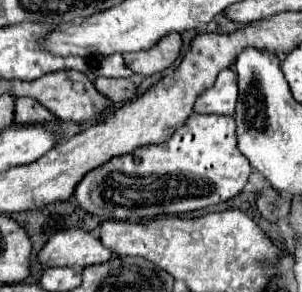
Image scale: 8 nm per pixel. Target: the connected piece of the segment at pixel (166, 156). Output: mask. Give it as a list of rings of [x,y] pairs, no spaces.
[[[192,113],[168,141],[138,147],[90,171],[78,183],[74,199],[82,209],[102,219],[140,221],[228,201],[244,191],[250,173],[250,161],[238,149],[236,119],[230,115]]]

